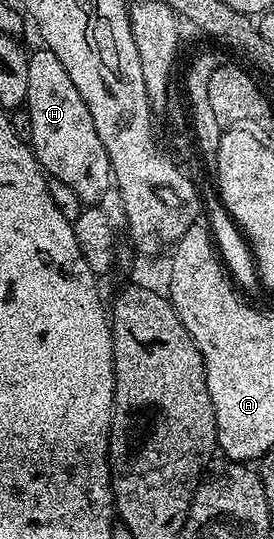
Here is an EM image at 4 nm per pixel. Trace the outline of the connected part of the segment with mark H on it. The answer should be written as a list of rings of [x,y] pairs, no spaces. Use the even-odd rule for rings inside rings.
[[[38,47],[37,50],[29,53],[27,95],[24,108],[29,114],[27,141],[46,174],[54,181],[67,183],[67,187],[71,187],[71,191],[75,191],[75,195],[79,195],[82,206],[93,207],[101,203],[105,192],[108,189],[110,192],[113,168],[109,162],[107,151],[103,147],[103,139],[99,139],[99,131],[95,131],[91,111],[87,111],[87,103],[83,103],[83,95],[79,95],[75,83],[71,83],[71,75],[67,75],[63,63],[59,63],[59,55],[55,55],[55,51]]]

